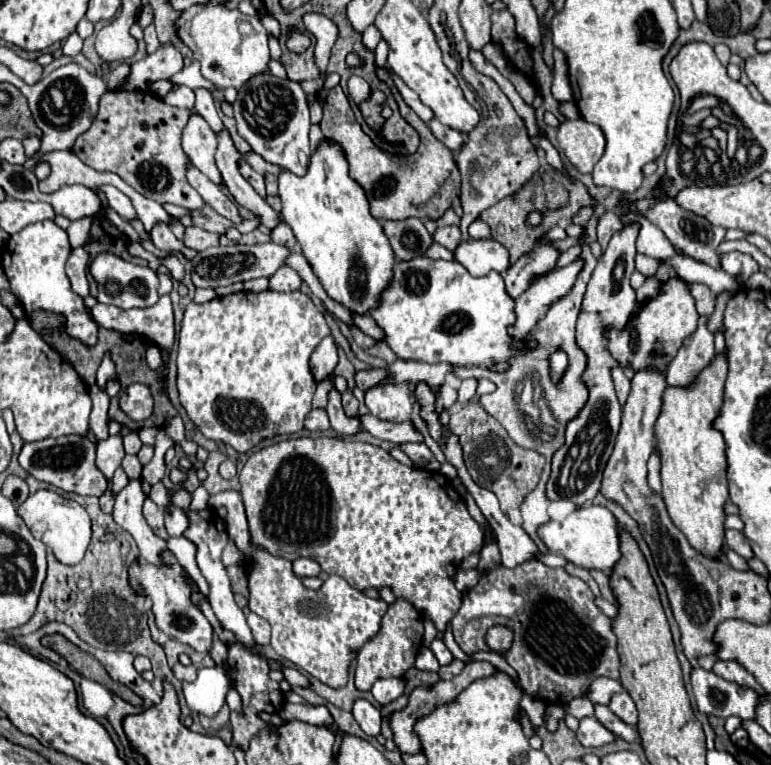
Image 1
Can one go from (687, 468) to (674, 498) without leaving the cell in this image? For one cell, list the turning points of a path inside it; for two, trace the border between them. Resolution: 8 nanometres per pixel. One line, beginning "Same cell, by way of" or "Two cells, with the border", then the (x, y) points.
Same cell, by way of (680, 484)

